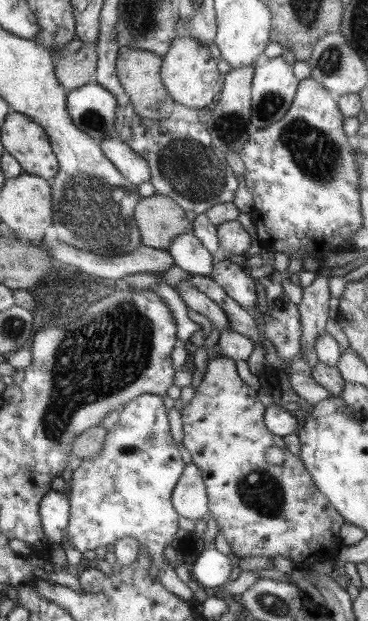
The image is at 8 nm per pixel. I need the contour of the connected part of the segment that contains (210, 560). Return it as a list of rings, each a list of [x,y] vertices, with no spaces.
[[[206,546],[190,573],[201,587],[220,587],[227,583],[228,575],[232,575],[232,565],[228,565],[226,555],[213,546]]]

